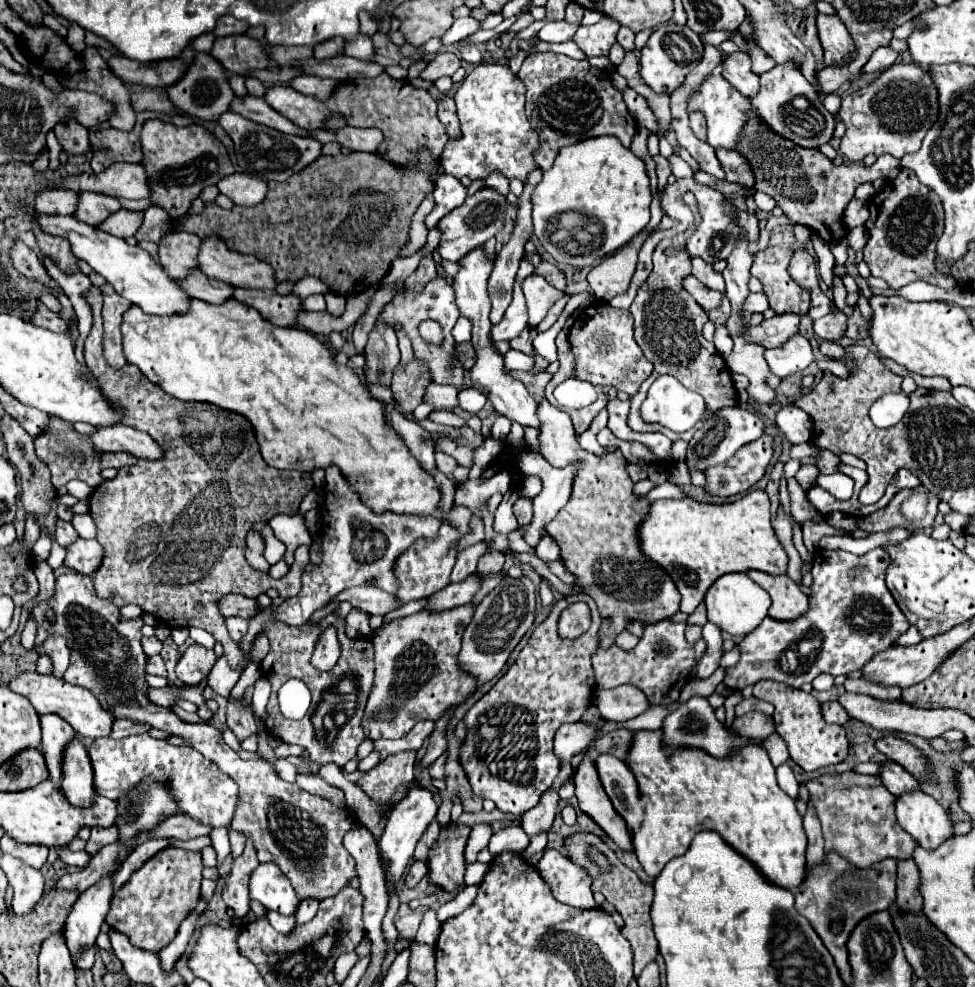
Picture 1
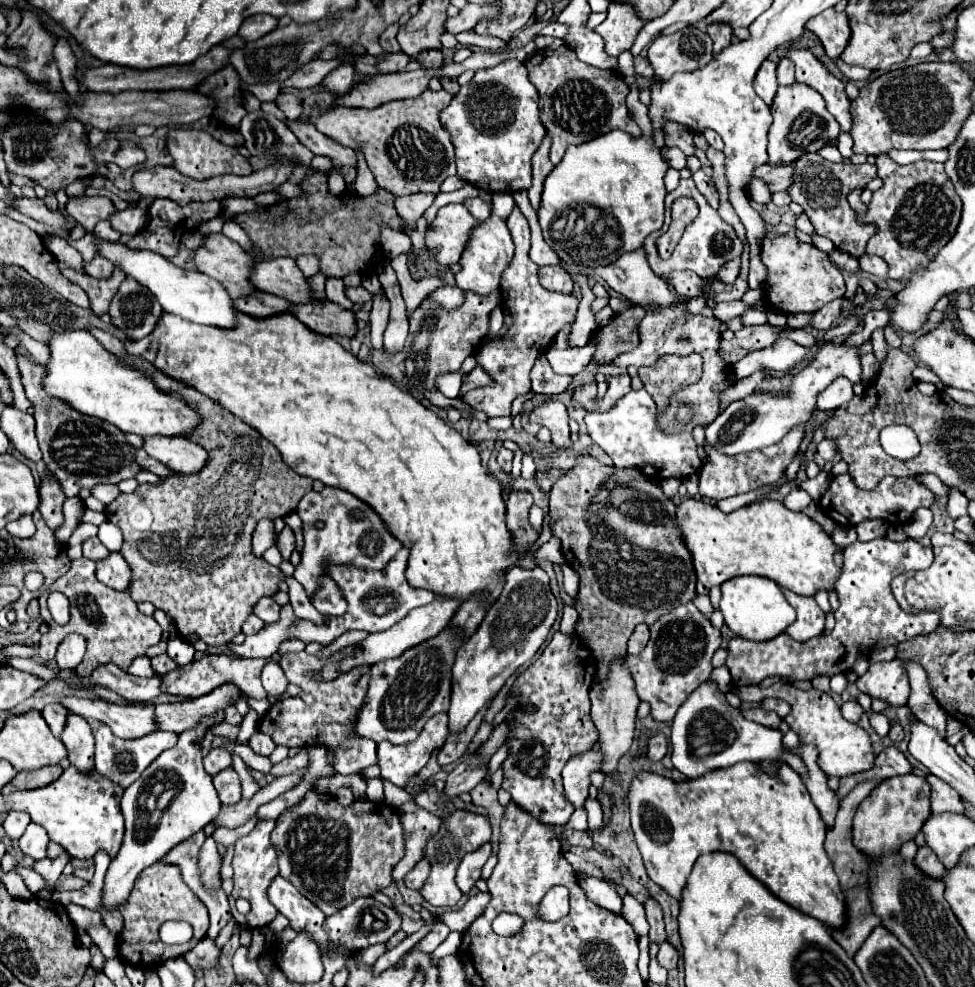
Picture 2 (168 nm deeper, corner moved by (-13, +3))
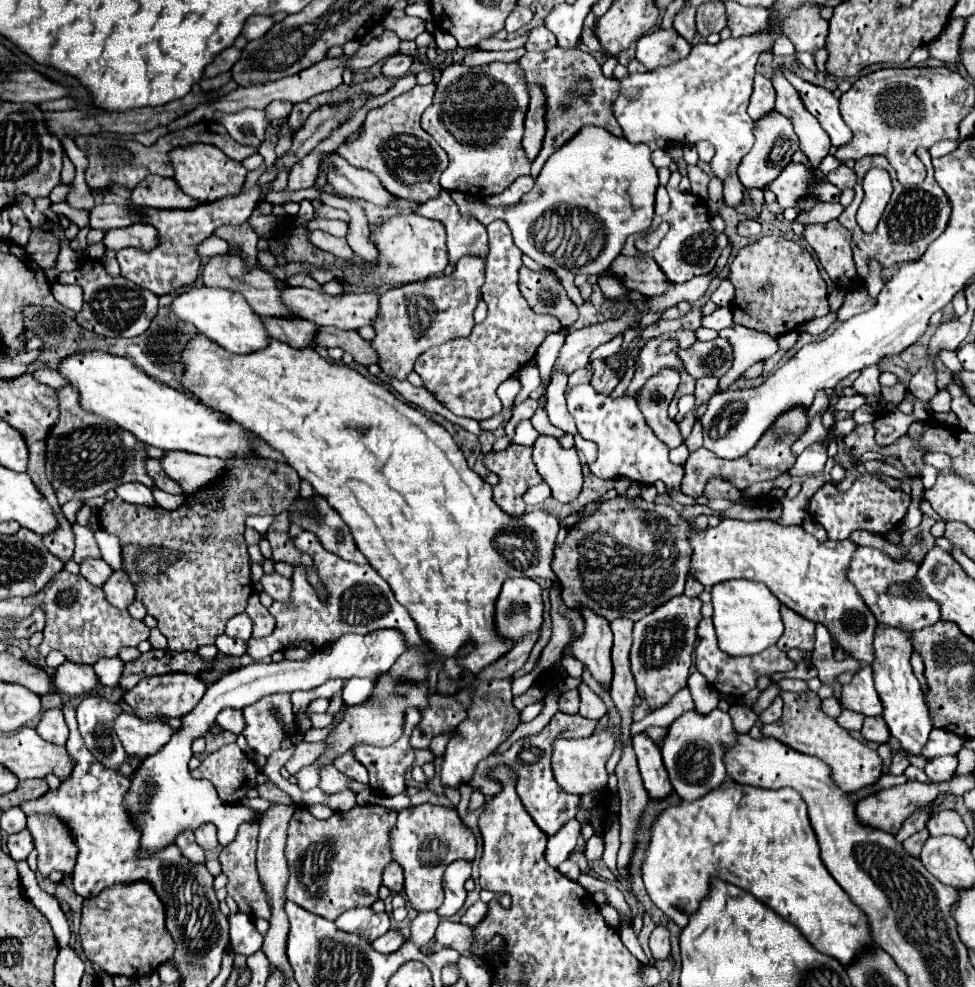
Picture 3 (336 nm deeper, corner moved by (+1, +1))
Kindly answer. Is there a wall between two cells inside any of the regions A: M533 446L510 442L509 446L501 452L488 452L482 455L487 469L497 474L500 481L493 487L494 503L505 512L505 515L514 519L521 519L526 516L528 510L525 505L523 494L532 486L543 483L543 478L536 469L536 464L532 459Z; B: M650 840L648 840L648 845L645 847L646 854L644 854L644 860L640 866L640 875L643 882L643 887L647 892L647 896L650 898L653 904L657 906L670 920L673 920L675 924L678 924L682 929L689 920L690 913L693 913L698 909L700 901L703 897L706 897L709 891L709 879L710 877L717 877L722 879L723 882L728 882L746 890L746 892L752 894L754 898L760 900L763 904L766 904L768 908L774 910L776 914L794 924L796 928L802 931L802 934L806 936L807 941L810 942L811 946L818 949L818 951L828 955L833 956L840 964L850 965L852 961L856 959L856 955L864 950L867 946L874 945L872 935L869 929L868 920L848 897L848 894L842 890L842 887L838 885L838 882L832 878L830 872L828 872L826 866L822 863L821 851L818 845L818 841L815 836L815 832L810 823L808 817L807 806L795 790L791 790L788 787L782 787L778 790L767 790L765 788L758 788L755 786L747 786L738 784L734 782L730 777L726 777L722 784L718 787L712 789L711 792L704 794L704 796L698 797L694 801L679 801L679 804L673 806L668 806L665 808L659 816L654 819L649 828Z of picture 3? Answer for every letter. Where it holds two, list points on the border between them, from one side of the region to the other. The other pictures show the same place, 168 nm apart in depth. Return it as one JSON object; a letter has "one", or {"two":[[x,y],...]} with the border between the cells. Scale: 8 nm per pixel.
{"A":"one","B":"one"}

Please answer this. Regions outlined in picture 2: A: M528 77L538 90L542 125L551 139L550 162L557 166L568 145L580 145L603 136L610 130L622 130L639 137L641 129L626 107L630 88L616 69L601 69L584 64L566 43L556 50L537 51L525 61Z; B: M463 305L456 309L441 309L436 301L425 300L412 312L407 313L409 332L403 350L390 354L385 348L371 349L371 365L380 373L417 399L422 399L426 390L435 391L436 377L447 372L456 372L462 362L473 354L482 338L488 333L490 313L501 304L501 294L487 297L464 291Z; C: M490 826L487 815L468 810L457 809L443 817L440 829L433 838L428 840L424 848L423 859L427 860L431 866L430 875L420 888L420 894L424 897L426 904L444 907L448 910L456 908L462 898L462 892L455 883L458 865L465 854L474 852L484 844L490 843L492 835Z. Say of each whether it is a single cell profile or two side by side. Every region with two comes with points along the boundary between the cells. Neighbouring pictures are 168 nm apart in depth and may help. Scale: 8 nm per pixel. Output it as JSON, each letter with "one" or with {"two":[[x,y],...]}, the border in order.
{"A":"one","B":"one","C":"one"}

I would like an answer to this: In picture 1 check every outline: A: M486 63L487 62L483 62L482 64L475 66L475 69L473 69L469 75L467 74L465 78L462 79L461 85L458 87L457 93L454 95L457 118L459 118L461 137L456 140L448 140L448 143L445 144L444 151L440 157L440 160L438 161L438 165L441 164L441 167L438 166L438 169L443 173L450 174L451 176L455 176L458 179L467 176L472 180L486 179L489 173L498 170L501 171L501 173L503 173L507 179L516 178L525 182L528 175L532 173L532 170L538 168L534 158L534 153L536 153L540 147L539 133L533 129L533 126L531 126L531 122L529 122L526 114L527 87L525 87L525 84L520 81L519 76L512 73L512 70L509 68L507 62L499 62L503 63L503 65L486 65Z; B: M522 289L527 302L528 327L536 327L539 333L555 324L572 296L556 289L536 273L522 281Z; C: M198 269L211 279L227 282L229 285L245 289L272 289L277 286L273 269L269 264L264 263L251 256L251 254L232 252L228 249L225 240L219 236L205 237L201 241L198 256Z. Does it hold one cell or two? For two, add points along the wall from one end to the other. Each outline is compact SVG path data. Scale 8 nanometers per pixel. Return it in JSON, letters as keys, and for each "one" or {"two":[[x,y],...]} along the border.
{"A":"one","B":{"two":[[565,294],[547,311],[537,327]]},"C":"one"}

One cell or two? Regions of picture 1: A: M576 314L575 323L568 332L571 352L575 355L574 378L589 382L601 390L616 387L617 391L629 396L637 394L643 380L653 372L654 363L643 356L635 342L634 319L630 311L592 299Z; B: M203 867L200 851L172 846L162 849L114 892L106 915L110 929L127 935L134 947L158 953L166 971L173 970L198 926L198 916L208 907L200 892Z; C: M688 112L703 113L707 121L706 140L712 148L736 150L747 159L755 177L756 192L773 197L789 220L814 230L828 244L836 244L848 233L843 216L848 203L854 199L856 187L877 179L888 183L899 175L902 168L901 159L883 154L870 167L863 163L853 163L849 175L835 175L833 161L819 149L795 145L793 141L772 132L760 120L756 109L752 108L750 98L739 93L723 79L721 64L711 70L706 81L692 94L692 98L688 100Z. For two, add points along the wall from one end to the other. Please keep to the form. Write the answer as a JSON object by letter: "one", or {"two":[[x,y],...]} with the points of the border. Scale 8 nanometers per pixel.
{"A":"one","B":{"two":[[202,896],[178,925],[173,938],[158,954]]},"C":{"two":[[752,108],[745,113],[746,119],[737,138],[736,149]]}}

